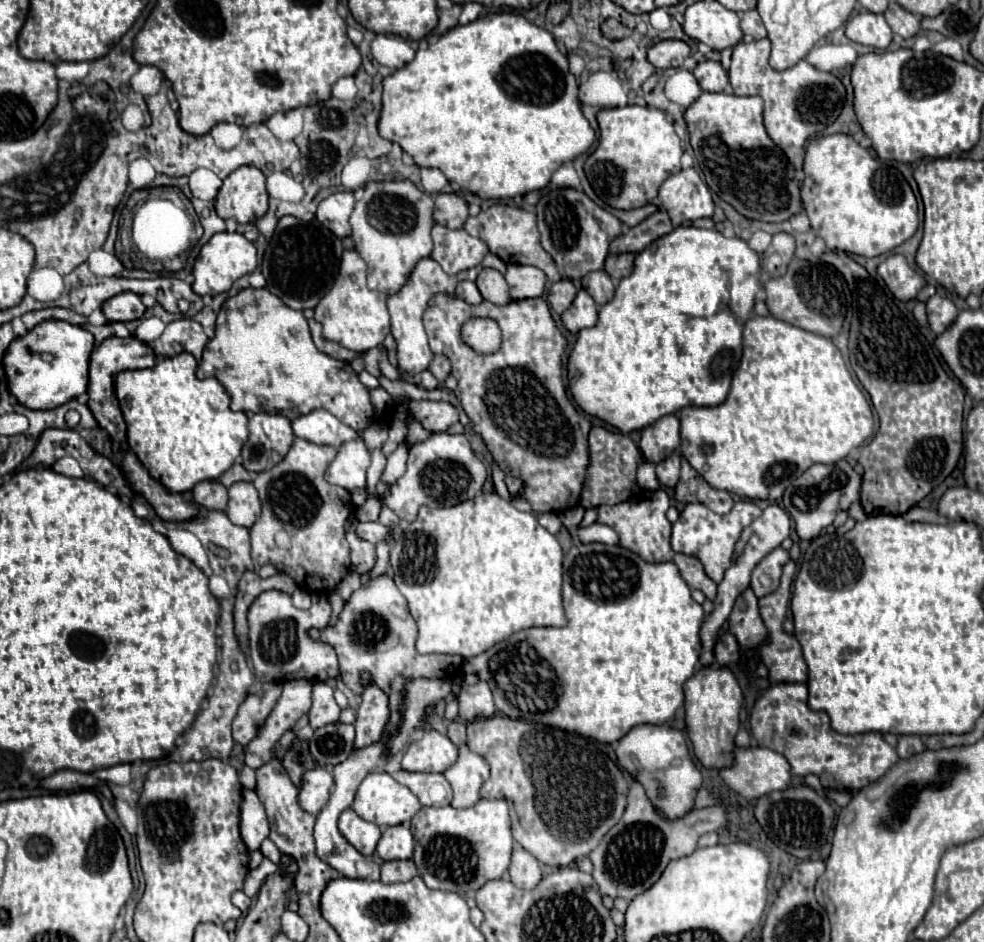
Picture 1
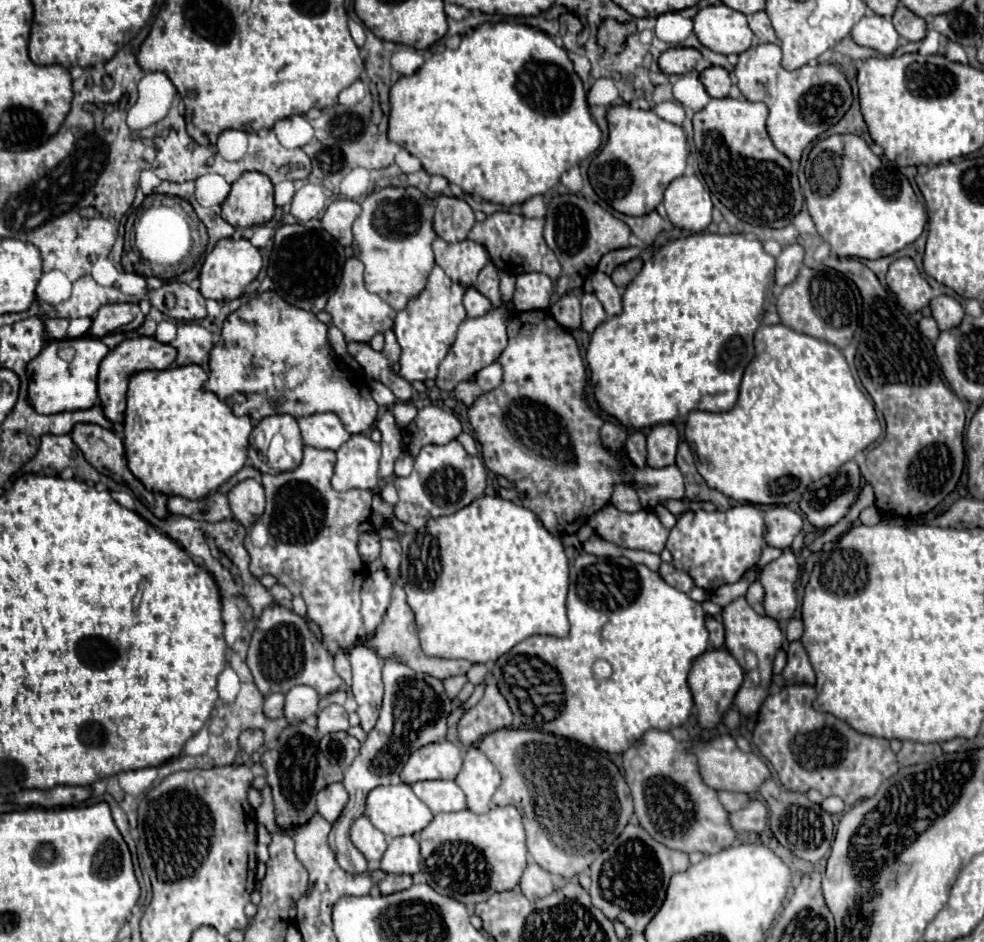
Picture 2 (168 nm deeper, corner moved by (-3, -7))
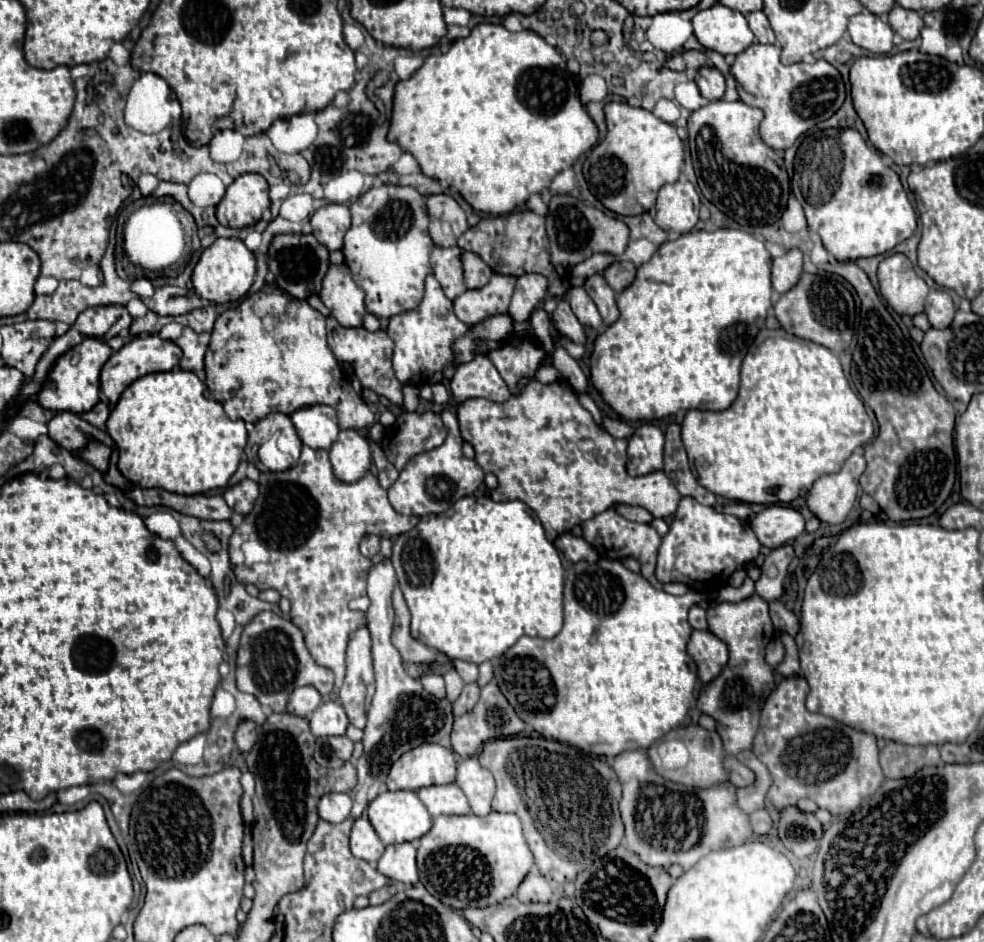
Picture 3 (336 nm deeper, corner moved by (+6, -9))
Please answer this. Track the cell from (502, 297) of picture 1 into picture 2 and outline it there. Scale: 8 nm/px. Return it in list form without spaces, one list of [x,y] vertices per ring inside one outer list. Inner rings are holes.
[[[486,263],[484,269],[480,271],[474,287],[486,295],[494,307],[500,305],[500,291],[498,291],[498,269],[492,263]]]

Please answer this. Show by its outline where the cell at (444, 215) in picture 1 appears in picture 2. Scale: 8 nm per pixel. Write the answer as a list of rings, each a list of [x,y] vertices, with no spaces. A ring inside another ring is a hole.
[[[436,197],[434,231],[448,243],[464,241],[468,231],[474,227],[476,219],[470,205],[458,197]]]

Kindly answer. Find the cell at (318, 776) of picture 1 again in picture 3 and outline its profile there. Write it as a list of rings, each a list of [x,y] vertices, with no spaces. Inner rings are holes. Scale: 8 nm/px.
[[[327,793],[319,799],[317,813],[327,823],[341,823],[351,811],[351,799],[347,793]]]

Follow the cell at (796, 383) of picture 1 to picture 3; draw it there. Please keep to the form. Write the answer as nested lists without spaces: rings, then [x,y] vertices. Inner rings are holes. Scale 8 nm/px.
[[[761,329],[753,341],[753,345],[749,347],[745,359],[743,359],[743,365],[741,365],[741,387],[739,387],[739,395],[737,399],[733,401],[733,405],[725,411],[699,411],[699,409],[691,409],[687,411],[683,423],[681,423],[681,439],[683,439],[683,445],[685,445],[685,451],[687,451],[687,457],[691,459],[693,467],[695,467],[695,475],[697,475],[697,481],[709,489],[711,493],[715,495],[721,495],[725,499],[735,499],[735,501],[743,501],[743,503],[763,503],[763,505],[771,505],[771,503],[791,503],[793,499],[797,497],[803,497],[811,485],[821,477],[821,475],[827,475],[827,473],[837,473],[843,463],[849,459],[849,455],[865,445],[869,439],[873,437],[873,423],[865,411],[865,405],[863,401],[851,391],[849,387],[849,381],[841,369],[841,363],[839,363],[839,357],[829,351],[827,347],[823,345],[817,345],[813,341],[807,341],[807,339],[801,339],[797,335],[791,335],[787,333],[785,329]]]

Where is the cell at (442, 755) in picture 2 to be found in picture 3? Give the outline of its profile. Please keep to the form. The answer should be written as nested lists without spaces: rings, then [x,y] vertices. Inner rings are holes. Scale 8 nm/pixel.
[[[423,743],[399,757],[387,775],[389,791],[415,791],[455,779],[455,755],[439,743]]]

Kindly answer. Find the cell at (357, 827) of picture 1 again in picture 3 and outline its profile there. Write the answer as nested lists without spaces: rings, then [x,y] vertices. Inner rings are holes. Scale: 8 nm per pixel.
[[[363,814],[354,821],[351,828],[351,853],[367,861],[369,865],[375,865],[377,859],[383,855],[383,849],[383,841],[377,837],[367,815]]]

